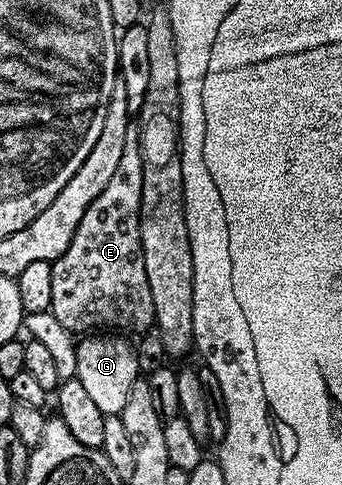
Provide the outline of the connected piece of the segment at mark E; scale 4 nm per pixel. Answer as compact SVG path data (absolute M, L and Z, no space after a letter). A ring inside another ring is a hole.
M132 129L127 132L127 136L125 137L125 153L121 156L121 162L118 163L117 170L113 172L113 177L109 180L109 185L105 185L105 190L101 193L101 197L97 197L97 201L93 201L93 205L89 205L89 209L85 209L85 217L81 217L81 225L77 225L77 233L73 233L73 241L69 245L69 249L65 249L63 256L51 263L51 268L53 269L53 301L51 302L51 311L57 317L57 321L61 321L61 325L65 325L65 329L69 332L78 333L78 331L83 331L79 333L99 333L104 329L114 329L119 333L127 333L123 331L144 333L150 330L155 322L153 293L149 293L149 277L145 277L145 261L143 260L143 246L141 245L141 233L139 232L142 180L143 158L141 157L141 149L139 148L139 133L138 130Z

